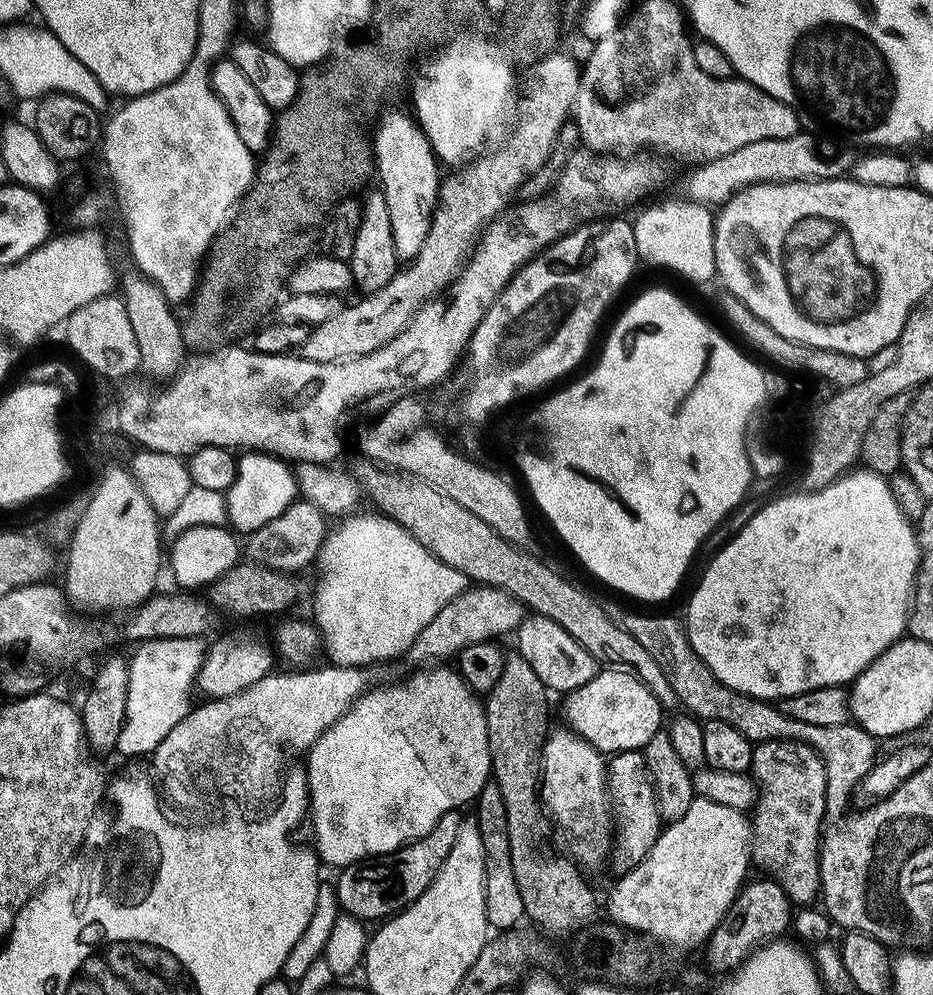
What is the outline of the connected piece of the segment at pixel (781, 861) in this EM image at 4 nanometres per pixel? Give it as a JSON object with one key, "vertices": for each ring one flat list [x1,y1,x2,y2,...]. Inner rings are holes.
{"vertices":[[767,740,755,745,752,749,752,766,750,775,756,781,758,795,756,805,750,812,750,860,753,865,765,868,767,875,780,885,782,891,796,906,808,906,813,903,812,899,820,896,820,846,822,835,822,823,825,821,824,810,824,787,827,784,824,770,824,759,810,747,797,740]]}

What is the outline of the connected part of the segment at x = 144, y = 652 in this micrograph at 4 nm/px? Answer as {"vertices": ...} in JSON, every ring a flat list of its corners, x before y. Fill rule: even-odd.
{"vertices":[[198,636,146,640,136,646,136,652,128,660,126,716,116,743,119,755,151,755,191,711,194,702,192,694,207,647,207,641]]}

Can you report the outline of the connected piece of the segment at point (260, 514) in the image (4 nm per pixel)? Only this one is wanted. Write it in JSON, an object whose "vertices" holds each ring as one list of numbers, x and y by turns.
{"vertices":[[252,450,245,456,248,457,245,460,243,457,236,467,236,477,228,487,224,501,228,511,227,523,237,533,251,534,257,532,262,526,266,526,270,518,278,518,278,514,282,514,287,507,291,506,297,499,298,489,296,473,293,465,287,464,289,463,287,459,276,454,269,454,264,450]]}

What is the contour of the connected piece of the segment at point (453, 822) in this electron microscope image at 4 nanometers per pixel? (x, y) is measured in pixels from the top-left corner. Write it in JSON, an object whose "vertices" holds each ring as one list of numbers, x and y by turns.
{"vertices":[[459,811,442,814,428,836,404,845,397,852,369,856,367,860,339,869,337,876,340,877,334,880,339,911,363,922,380,922,415,902,430,886,430,882,434,882,438,870,442,870,442,862,446,862,446,854,450,854,450,846,454,846,461,819]]}

